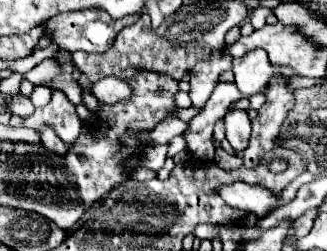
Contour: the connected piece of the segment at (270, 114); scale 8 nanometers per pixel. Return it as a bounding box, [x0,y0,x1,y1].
[249,74,295,148]

